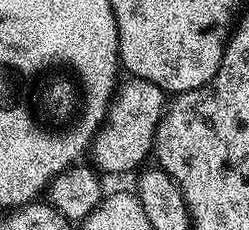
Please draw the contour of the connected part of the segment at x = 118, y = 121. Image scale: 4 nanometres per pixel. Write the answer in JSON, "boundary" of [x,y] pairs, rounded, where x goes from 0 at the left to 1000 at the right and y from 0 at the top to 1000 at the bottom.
{"boundary":[[[542,335],[510,352],[518,361],[478,365],[450,457],[434,470],[434,509],[418,522],[418,548],[386,583],[361,643],[365,687],[386,687],[382,722],[406,748],[438,743],[450,761],[482,761],[494,743],[542,748],[566,722],[558,709],[590,674],[598,687],[614,670],[627,552],[667,496],[667,400],[647,378]]]}

